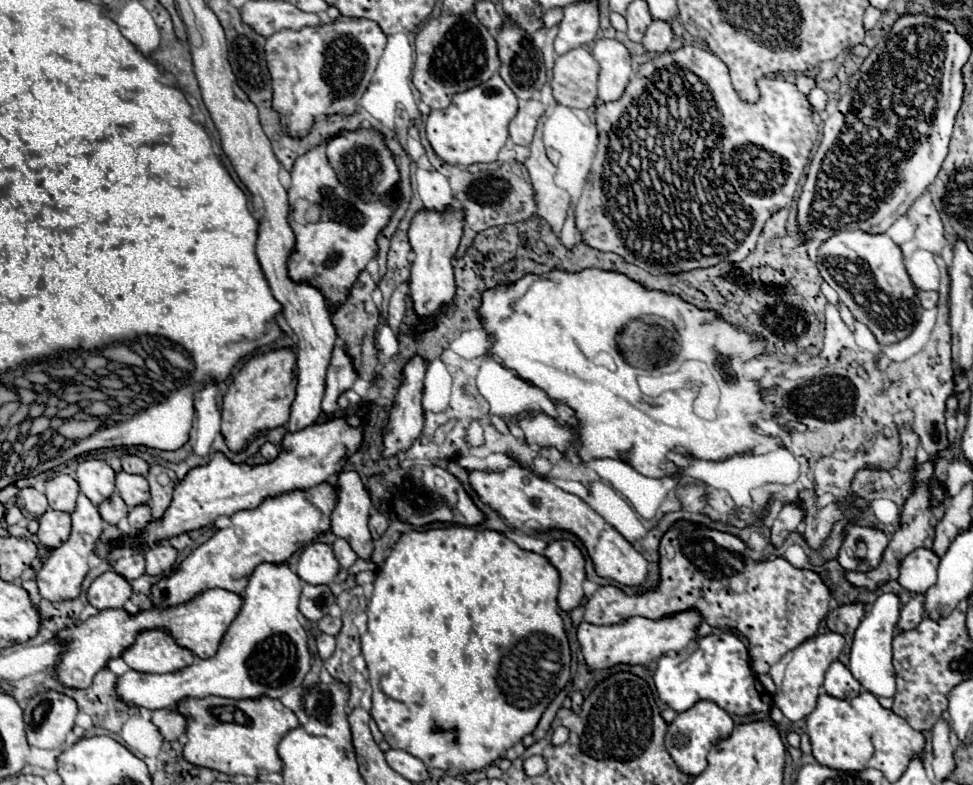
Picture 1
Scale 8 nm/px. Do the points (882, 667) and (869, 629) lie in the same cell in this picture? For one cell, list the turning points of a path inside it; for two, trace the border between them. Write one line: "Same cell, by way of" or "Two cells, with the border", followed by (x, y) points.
Same cell, by way of (871, 650)

